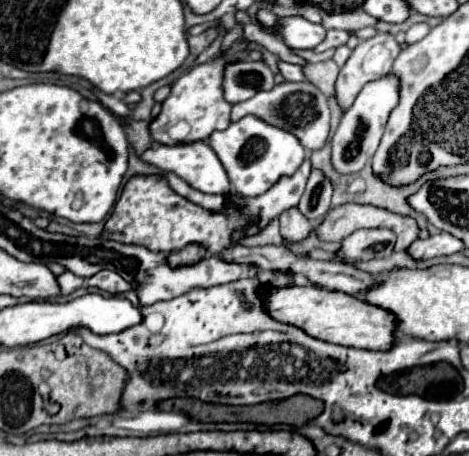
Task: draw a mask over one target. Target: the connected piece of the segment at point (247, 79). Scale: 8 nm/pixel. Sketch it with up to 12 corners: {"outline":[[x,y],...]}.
{"outline":[[239,61],[225,71],[225,99],[241,103],[275,87],[261,61]]}

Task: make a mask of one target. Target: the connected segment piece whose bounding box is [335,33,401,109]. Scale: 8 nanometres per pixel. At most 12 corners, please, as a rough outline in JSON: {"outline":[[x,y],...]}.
{"outline":[[391,33],[361,41],[335,85],[347,109],[365,83],[391,73],[401,47]]}

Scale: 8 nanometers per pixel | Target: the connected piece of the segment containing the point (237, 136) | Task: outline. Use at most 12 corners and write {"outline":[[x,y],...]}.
{"outline":[[255,115],[207,143],[235,191],[263,195],[307,155]]}

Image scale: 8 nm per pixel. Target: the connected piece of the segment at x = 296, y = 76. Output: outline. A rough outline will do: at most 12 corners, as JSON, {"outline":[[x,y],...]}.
{"outline":[[279,63],[285,81],[305,81],[303,69]]}

